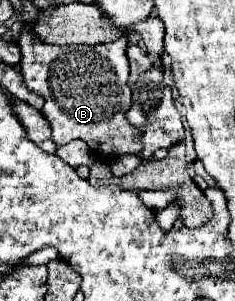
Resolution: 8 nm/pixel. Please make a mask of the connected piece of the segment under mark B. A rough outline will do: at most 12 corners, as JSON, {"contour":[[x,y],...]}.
{"contour":[[24,27],[24,83],[58,145],[140,153],[126,33],[62,53]]}

